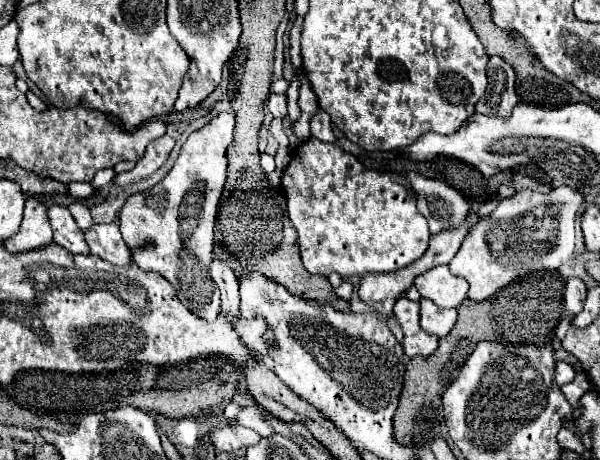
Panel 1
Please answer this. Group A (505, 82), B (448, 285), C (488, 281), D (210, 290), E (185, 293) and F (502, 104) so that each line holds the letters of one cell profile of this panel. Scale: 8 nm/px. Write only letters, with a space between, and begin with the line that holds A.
A F
B
C
D E

